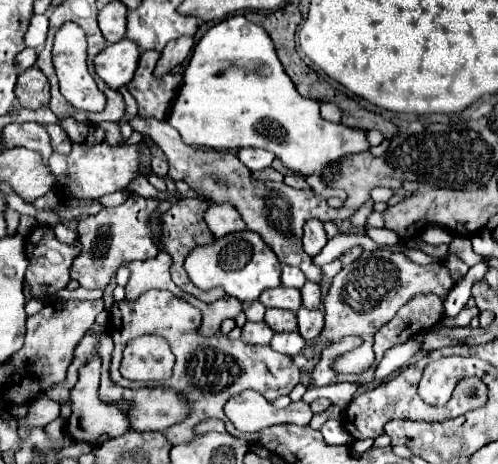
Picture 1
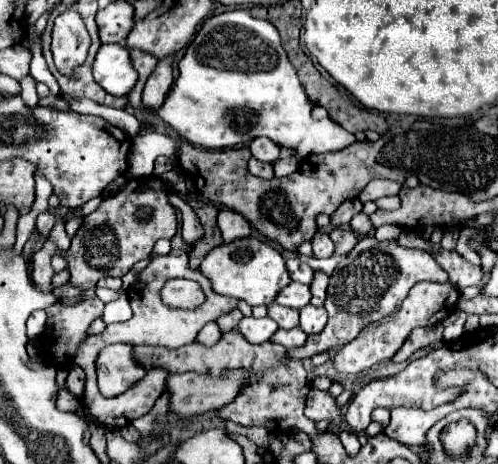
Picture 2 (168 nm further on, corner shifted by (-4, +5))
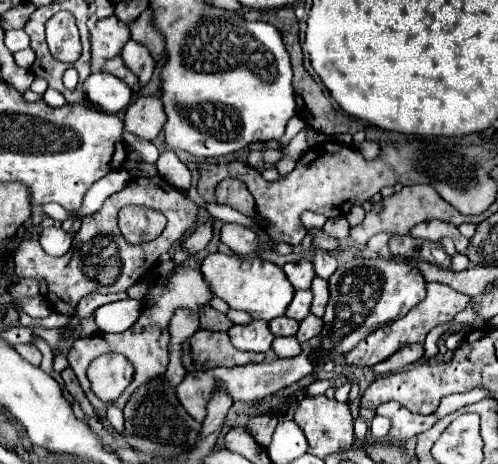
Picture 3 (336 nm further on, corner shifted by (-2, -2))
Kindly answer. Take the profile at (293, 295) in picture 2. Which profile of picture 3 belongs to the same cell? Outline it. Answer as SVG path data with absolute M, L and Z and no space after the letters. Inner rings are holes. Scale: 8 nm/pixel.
M295 290L295 296L287 308L287 316L301 322L309 314L311 300L313 300L313 294L309 290Z

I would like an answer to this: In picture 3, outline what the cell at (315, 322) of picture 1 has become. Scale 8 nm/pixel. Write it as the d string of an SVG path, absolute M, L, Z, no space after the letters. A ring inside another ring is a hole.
M309 314L309 316L301 322L299 332L295 334L295 338L303 344L303 342L311 340L313 336L317 336L317 334L321 332L321 328L323 328L323 320L321 320L321 318L317 318L317 316L313 316L313 314Z

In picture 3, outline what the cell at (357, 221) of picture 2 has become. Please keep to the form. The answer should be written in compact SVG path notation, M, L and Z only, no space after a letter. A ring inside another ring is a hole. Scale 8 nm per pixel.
M339 216L339 218L335 218L335 220L327 220L325 222L325 226L323 226L323 230L329 234L329 236L333 236L333 238L337 238L337 240L347 240L349 238L349 222L347 222L347 218L345 216Z

